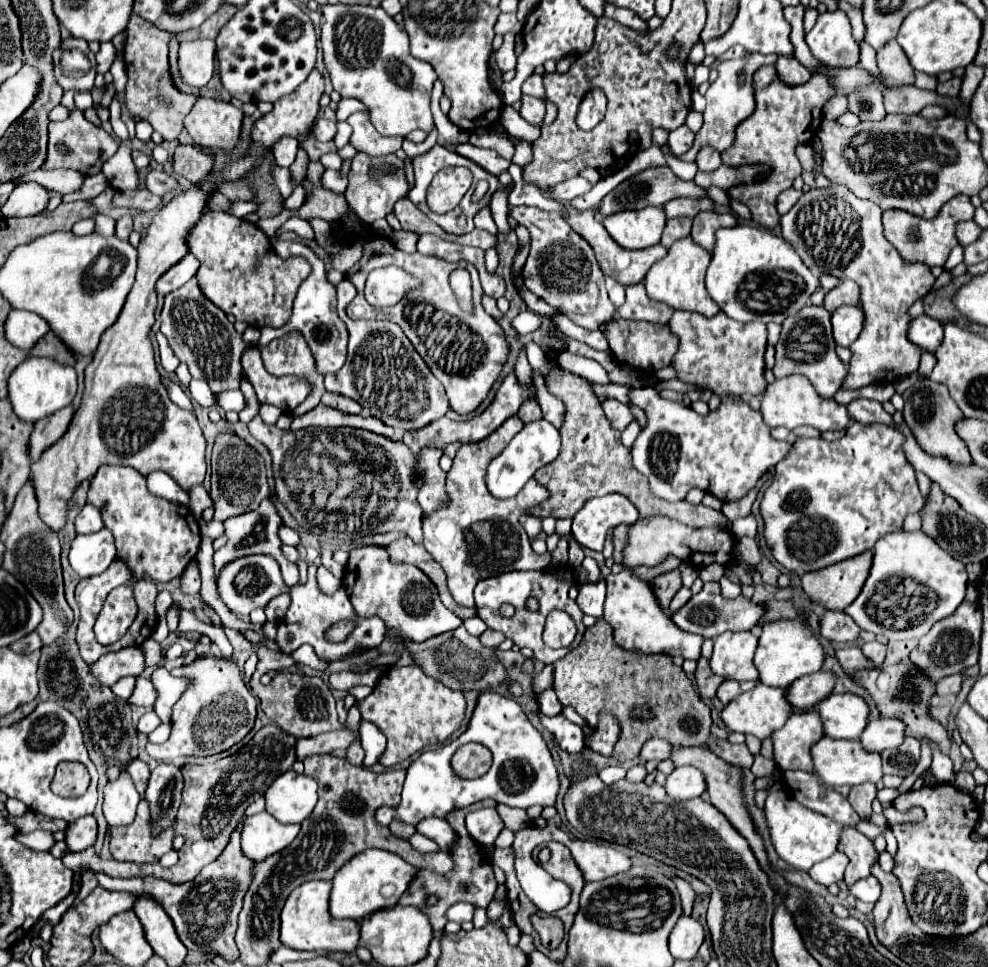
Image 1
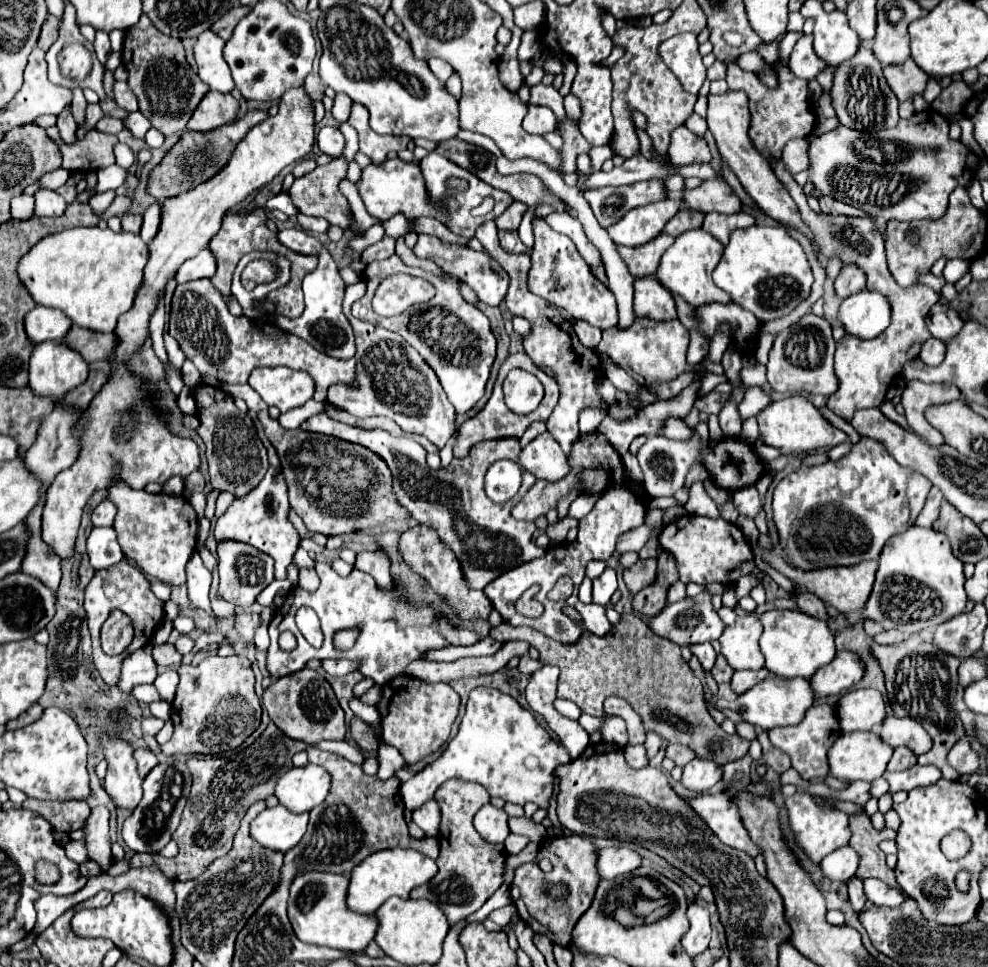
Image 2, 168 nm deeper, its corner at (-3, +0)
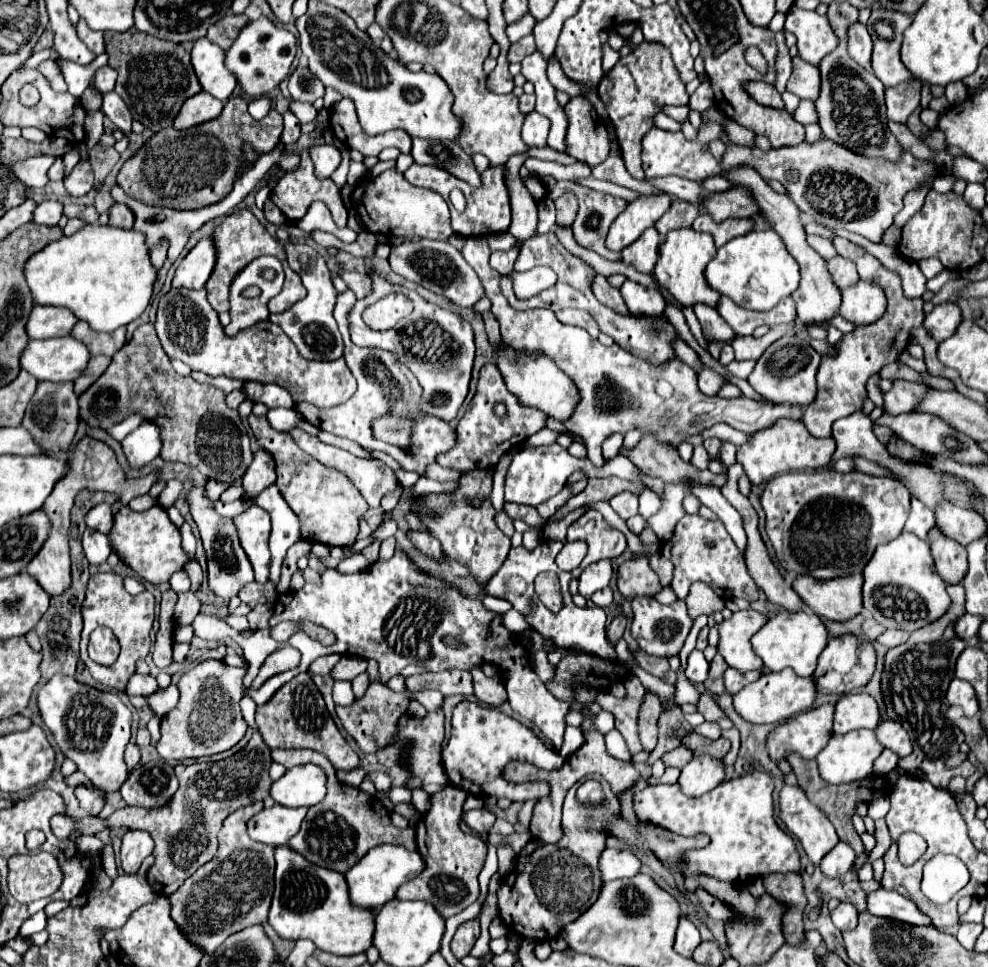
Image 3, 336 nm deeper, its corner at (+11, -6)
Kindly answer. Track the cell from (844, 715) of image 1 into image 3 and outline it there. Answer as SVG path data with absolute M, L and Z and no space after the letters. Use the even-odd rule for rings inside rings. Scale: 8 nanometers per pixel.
M844 694L834 712L834 734L846 734L850 730L870 728L874 730L880 720L878 704L870 694Z

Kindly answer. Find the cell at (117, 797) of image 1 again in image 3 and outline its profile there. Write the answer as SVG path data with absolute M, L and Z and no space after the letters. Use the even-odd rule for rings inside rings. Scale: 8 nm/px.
M56 674L46 686L40 688L38 706L44 724L54 734L66 758L74 760L78 770L84 772L92 780L92 784L96 784L106 794L120 790L120 786L128 778L128 768L122 756L130 740L132 722L132 714L122 704L122 700L116 694L100 692L76 682L70 676Z

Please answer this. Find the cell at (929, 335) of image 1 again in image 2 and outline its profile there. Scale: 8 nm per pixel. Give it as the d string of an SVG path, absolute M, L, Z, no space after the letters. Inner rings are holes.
M938 302L932 306L926 324L928 324L928 330L934 338L946 342L960 332L964 320L960 318L960 314L952 306L948 306L946 302Z

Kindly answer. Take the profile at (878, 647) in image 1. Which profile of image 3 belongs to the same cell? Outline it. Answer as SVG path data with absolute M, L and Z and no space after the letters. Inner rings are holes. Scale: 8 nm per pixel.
M886 630L884 634L878 636L878 642L886 648L894 648L894 646L900 646L908 640L908 632L902 632L902 630Z

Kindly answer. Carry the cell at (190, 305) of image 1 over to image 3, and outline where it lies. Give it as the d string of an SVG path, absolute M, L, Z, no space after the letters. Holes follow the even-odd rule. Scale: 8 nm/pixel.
M170 288L160 298L158 318L154 326L162 348L170 358L178 358L192 370L200 370L210 376L280 384L292 394L294 404L310 402L318 408L332 408L342 404L356 392L356 380L348 370L344 358L334 362L306 360L296 350L294 342L268 320L258 322L236 336L226 336L224 326L218 322L218 312L208 304L206 290L180 292L176 288Z

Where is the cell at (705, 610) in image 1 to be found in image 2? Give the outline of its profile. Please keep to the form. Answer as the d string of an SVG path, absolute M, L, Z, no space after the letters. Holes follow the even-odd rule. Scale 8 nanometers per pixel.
M702 592L694 598L684 598L684 600L674 602L674 604L668 604L662 610L662 614L656 614L654 618L648 620L648 626L650 626L650 630L654 630L654 634L658 634L660 638L666 638L678 646L692 646L692 644L718 640L722 630L724 630L722 620L718 618L718 614L712 608L708 592Z

